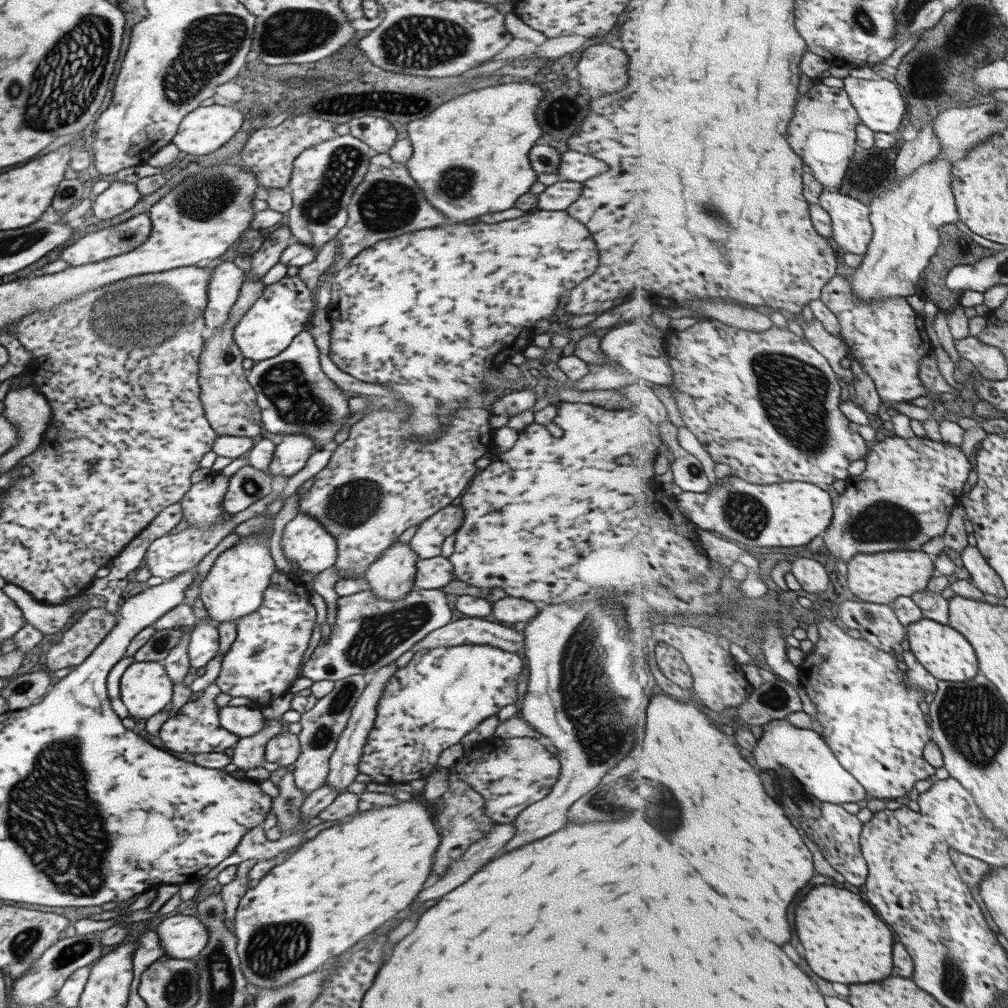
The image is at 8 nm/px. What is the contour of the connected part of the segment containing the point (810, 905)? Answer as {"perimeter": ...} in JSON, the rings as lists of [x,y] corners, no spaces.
{"perimeter":[[[817,886],[797,908],[797,936],[805,946],[811,968],[829,982],[867,984],[893,974],[895,938],[889,926],[855,892],[835,886]]]}

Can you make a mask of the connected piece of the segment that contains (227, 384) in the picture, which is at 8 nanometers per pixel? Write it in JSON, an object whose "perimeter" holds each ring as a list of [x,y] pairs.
{"perimeter":[[[260,278],[242,282],[236,303],[231,307],[226,324],[214,330],[202,344],[197,375],[197,380],[201,384],[199,398],[205,418],[217,436],[246,436],[257,439],[261,432],[260,408],[256,403],[256,394],[248,383],[241,366],[244,358],[232,339],[232,328],[263,289]]]}

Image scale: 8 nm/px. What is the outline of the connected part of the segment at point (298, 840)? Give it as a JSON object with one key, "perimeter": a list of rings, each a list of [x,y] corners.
{"perimeter":[[[260,825],[254,826],[249,832],[246,832],[237,843],[235,850],[225,860],[221,860],[211,870],[201,876],[200,879],[194,883],[199,887],[207,879],[215,878],[216,875],[229,865],[236,865],[244,860],[269,860],[276,856],[276,854],[283,853],[292,846],[297,846],[302,843],[305,838],[303,833],[309,829],[310,825],[306,825],[304,830],[296,832],[288,836],[281,836],[275,841],[268,841],[265,838],[264,830]]]}

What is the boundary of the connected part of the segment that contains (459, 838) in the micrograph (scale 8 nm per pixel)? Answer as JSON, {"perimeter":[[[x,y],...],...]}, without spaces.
{"perimeter":[[[449,779],[447,790],[442,800],[444,801],[444,807],[436,817],[437,824],[441,828],[440,843],[434,852],[433,868],[431,868],[431,874],[437,880],[445,874],[445,868],[449,864],[459,860],[471,844],[483,838],[495,825],[495,822],[485,816],[483,797],[477,795],[468,784],[458,779]]]}

